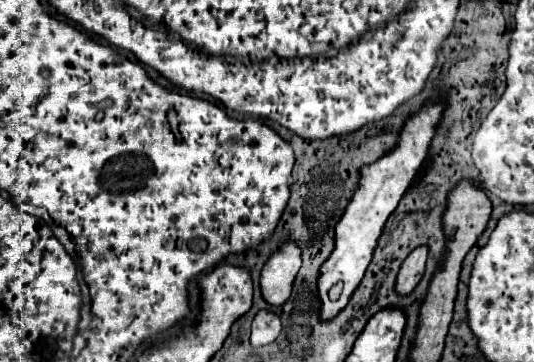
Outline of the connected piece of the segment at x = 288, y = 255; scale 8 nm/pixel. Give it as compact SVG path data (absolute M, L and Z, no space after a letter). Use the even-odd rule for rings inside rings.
M293 242L281 244L261 270L261 294L273 308L283 306L293 290L297 270L301 268L301 248Z

